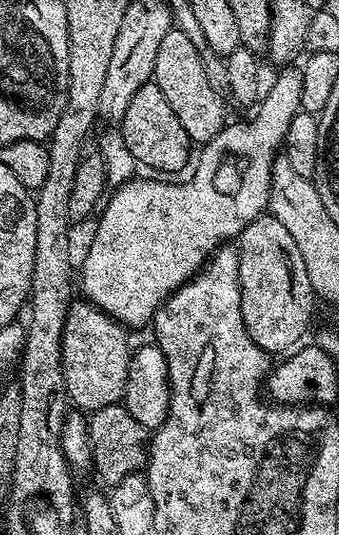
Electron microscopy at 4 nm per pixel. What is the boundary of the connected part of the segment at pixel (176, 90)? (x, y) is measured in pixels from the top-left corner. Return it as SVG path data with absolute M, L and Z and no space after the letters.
M173 29L165 41L161 41L161 49L157 49L153 81L161 89L165 101L169 101L173 113L177 113L177 121L181 121L192 144L207 144L213 137L217 137L217 133L228 122L223 99L219 96L220 88L207 76L202 53L194 48L192 41L183 32Z

